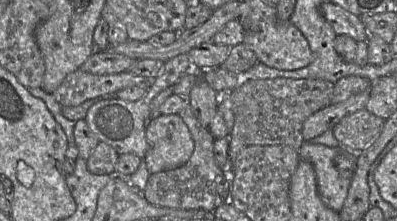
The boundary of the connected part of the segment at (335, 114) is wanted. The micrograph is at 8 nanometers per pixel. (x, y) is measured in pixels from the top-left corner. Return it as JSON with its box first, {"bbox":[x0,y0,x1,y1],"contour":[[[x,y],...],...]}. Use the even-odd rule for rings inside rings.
{"bbox":[302,87,370,141],"contour":[[[370,87],[348,100],[330,104],[315,112],[303,123],[302,136],[305,141],[318,137],[332,128],[345,116],[366,108],[370,97]]]}

